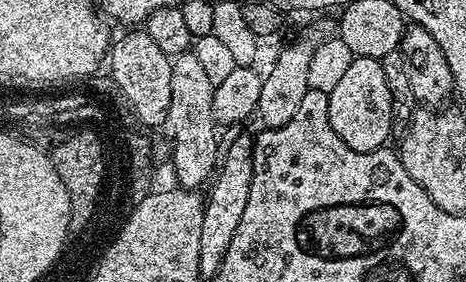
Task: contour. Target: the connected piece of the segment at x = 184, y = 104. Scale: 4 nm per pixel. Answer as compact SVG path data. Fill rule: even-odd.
M193 50L173 57L172 66L172 102L168 106L166 124L170 136L174 139L174 149L170 160L174 163L174 176L179 185L186 190L198 190L213 177L220 163L220 144L214 119L215 85L208 78L202 64Z

